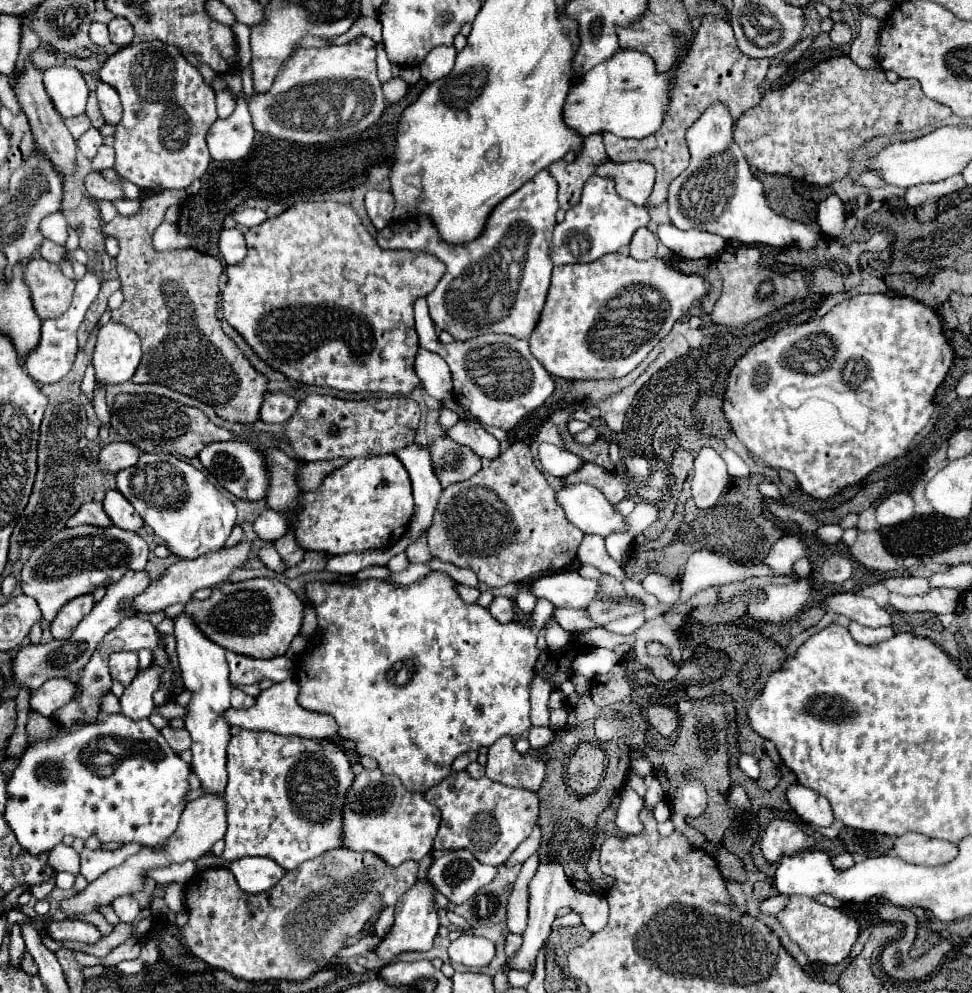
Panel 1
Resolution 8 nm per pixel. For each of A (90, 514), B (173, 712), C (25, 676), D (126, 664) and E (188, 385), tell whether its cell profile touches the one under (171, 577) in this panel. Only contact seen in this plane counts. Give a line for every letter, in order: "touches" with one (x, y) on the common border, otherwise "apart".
A: apart
B: apart
C: touches (138, 596)
D: apart
E: apart

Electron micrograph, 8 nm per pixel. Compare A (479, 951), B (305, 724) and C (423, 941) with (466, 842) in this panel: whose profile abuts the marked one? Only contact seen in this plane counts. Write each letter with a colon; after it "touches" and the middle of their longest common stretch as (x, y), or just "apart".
A: apart
B: apart
C: apart

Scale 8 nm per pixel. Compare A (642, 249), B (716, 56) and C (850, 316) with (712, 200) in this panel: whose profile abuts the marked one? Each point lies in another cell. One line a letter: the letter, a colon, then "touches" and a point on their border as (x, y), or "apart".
A: apart
B: touches (687, 143)
C: apart

